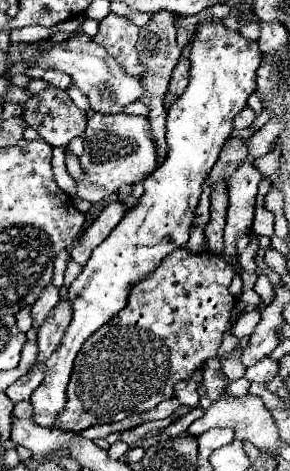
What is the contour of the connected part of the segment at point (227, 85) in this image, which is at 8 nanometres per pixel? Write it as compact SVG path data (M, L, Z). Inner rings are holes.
M220 18L198 22L196 42L190 50L190 84L186 92L172 104L166 120L168 156L144 182L144 196L138 206L130 208L116 230L90 256L80 276L70 284L68 298L72 302L72 322L64 330L64 338L46 362L44 382L32 394L34 422L54 426L56 416L66 404L66 386L72 362L86 338L104 326L128 302L130 288L144 280L150 270L160 266L162 258L172 250L186 246L192 230L194 208L202 194L202 182L210 174L218 154L234 128L234 116L244 110L248 96L256 90L256 70L262 54L256 40L230 30ZM204 36L210 36L204 40Z

